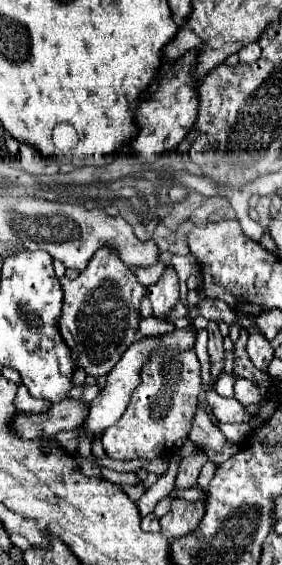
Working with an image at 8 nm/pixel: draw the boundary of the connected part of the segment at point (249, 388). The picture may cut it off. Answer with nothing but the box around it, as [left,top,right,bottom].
[234,377,262,405]

